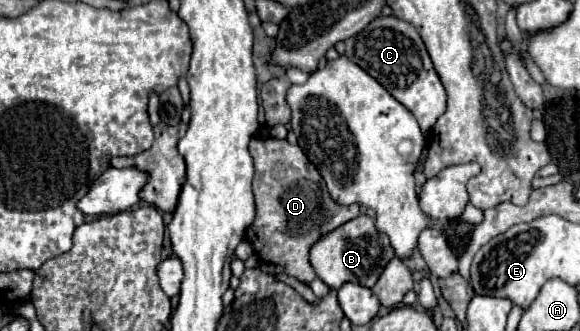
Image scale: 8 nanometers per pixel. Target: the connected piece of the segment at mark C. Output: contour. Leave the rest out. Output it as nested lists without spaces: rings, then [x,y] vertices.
[[[394,16],[372,20],[358,36],[348,38],[346,58],[366,70],[374,80],[378,80],[400,104],[404,104],[418,120],[422,132],[428,132],[434,122],[446,112],[446,92],[430,62],[426,46],[418,30]]]

